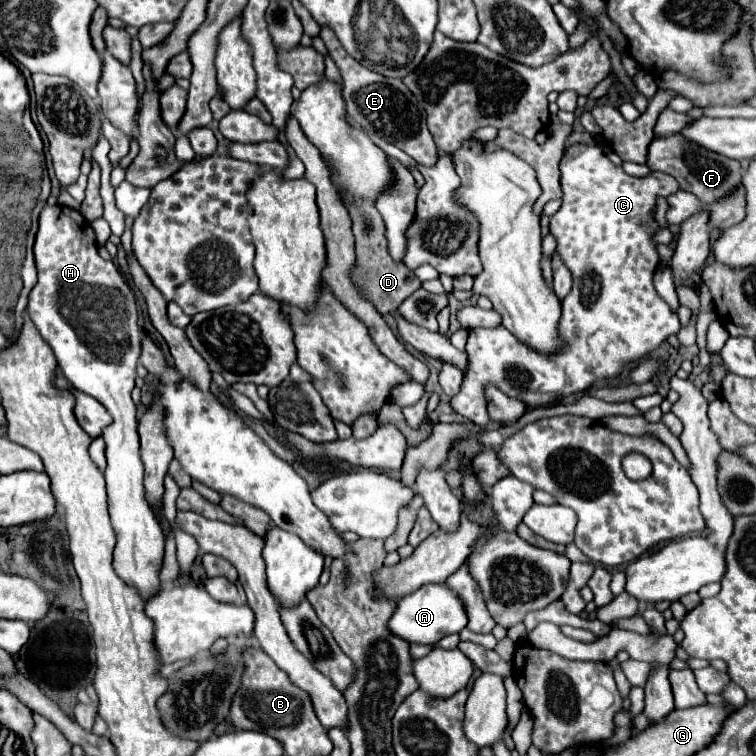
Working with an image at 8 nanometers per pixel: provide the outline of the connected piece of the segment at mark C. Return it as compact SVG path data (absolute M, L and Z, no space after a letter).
M572 144L566 148L560 162L560 184L562 184L562 206L550 218L550 232L556 236L556 250L564 264L572 272L574 286L562 300L562 322L560 332L570 344L566 350L554 356L540 356L522 342L518 342L504 326L500 328L472 328L466 344L468 352L468 374L464 376L460 394L452 398L452 408L476 424L488 422L484 386L494 384L512 398L520 398L528 406L542 406L562 396L590 388L596 380L610 380L622 374L628 362L640 360L658 348L670 334L680 330L680 320L672 314L670 306L658 296L652 286L652 276L660 262L656 242L652 236L660 230L654 220L654 206L660 196L670 196L678 190L678 182L662 172L652 172L644 178L630 176L622 166L614 166L602 152L600 146Z

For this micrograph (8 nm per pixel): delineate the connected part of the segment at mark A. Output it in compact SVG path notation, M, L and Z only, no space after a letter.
M426 584L414 594L404 596L392 614L388 628L392 634L418 644L436 644L448 634L458 634L468 624L468 614L464 602L446 584Z

